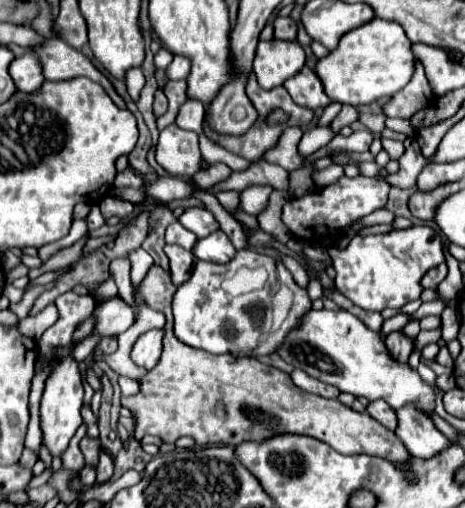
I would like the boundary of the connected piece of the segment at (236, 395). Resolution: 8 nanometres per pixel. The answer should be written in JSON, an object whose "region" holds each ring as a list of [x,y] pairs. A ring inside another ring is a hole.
{"region":[[[151,266],[139,290],[149,308],[161,310],[167,316],[167,324],[161,360],[139,382],[141,392],[137,396],[121,398],[123,406],[137,414],[135,440],[141,440],[145,434],[153,434],[171,444],[181,436],[191,436],[199,446],[237,446],[245,440],[259,442],[271,434],[289,432],[317,438],[341,454],[373,454],[391,462],[403,462],[409,458],[395,432],[387,430],[369,414],[359,414],[339,400],[327,400],[323,396],[303,392],[283,370],[261,364],[255,358],[211,354],[179,342],[173,334],[171,314],[171,302],[177,288],[169,274],[159,266]]]}

